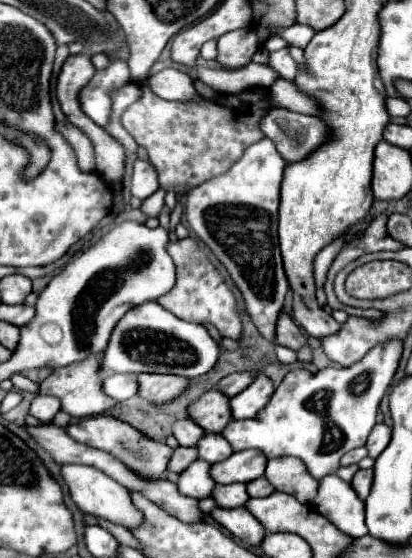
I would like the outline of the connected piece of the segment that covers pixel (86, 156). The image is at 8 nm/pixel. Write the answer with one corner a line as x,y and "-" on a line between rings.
55,103
55,119
57,119
57,129
59,129
59,131
67,137
67,141
75,147
75,153
77,153
77,159
79,159
79,167
83,167
83,171
93,171
93,169
95,169
95,153
93,153
93,145
91,145
89,137
87,137
81,129
73,127
73,125
65,119
65,115
63,115
63,111
57,107
57,103

